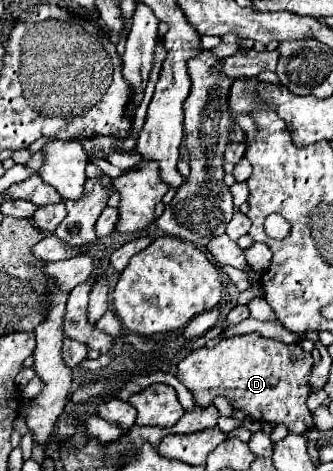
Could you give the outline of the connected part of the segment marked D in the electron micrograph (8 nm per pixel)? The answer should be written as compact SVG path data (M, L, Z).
M258 333L234 335L222 339L212 349L192 351L178 363L178 379L192 391L194 401L206 407L216 395L234 399L234 407L242 409L248 417L266 423L284 423L288 431L302 435L314 427L312 413L306 407L310 387L306 377L312 369L312 355L306 353L298 343L282 343L266 339Z

